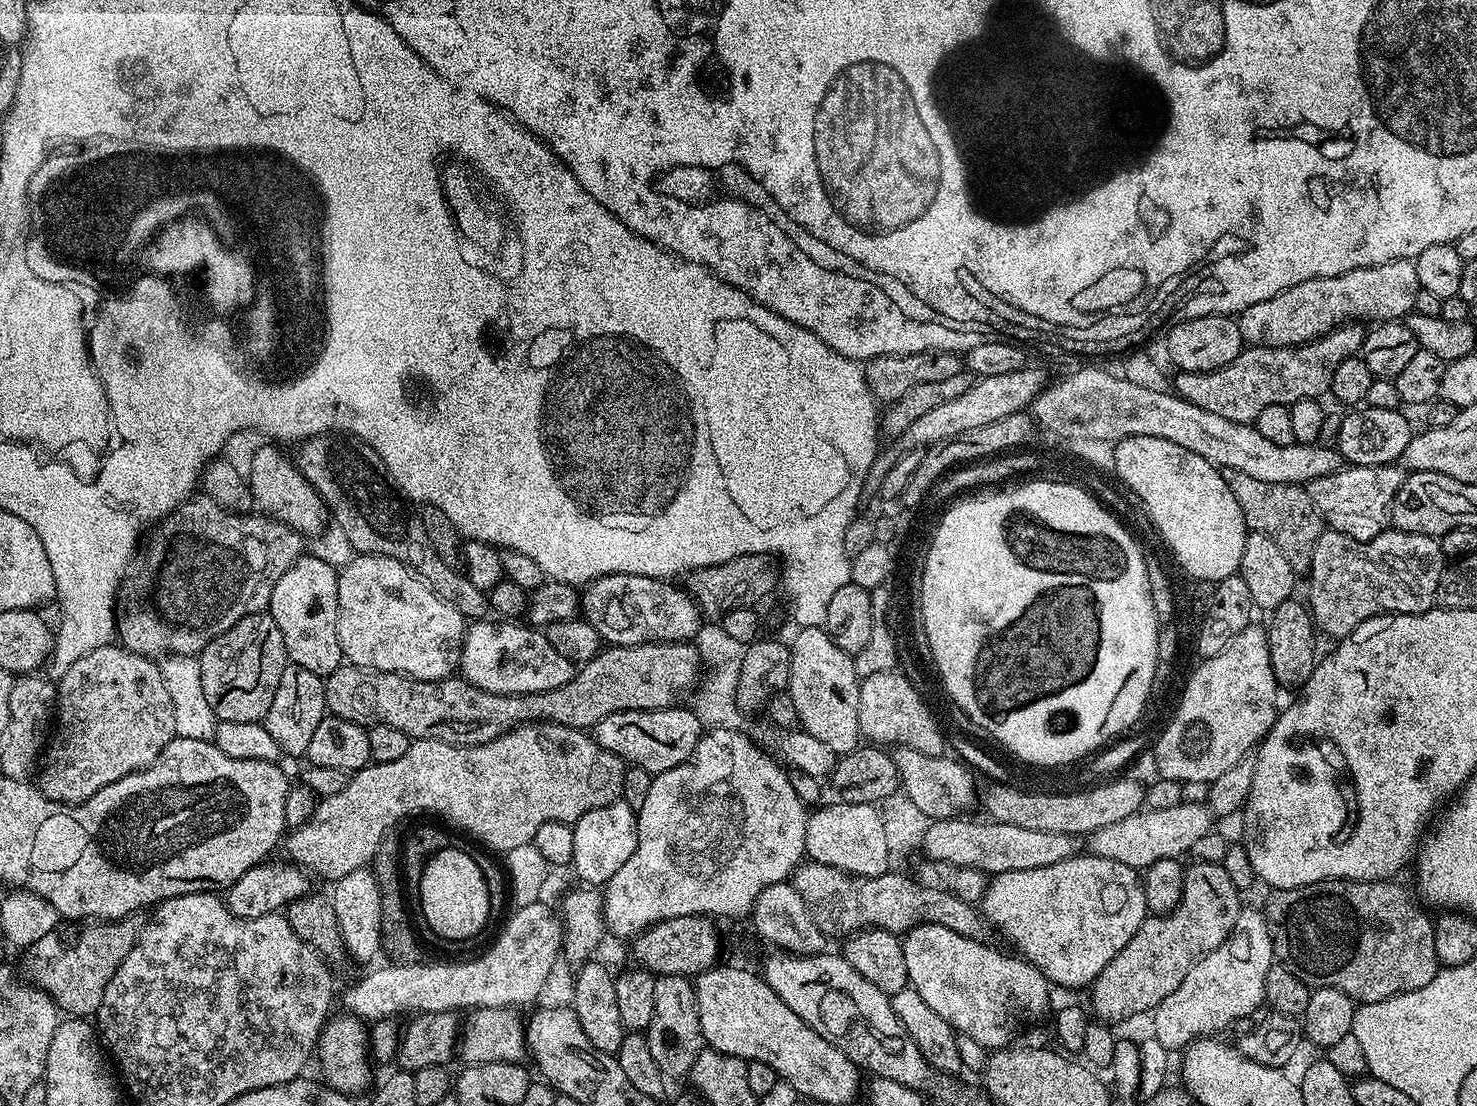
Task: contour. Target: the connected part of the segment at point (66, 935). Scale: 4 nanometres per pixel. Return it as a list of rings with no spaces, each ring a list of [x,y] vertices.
[[[136,918],[61,923],[53,932],[23,949],[23,975],[51,997],[61,1013],[72,1018],[95,1017],[110,978],[114,978],[126,954],[130,954],[141,931],[141,921]]]

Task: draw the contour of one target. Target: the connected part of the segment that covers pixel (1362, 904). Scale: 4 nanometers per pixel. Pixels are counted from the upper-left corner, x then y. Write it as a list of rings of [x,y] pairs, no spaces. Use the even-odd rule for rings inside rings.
[[[1319,880],[1316,884],[1307,884],[1294,890],[1275,889],[1271,893],[1272,897],[1262,904],[1264,917],[1268,919],[1273,957],[1283,964],[1286,970],[1290,970],[1290,974],[1294,974],[1303,984],[1308,985],[1309,989],[1342,990],[1351,1000],[1360,1004],[1382,1002],[1386,998],[1394,998],[1410,990],[1422,990],[1422,986],[1434,982],[1436,973],[1442,967],[1438,962],[1438,954],[1434,954],[1434,920],[1431,915],[1428,917],[1429,909],[1415,895],[1412,897],[1402,885],[1396,883],[1400,882],[1392,880]]]

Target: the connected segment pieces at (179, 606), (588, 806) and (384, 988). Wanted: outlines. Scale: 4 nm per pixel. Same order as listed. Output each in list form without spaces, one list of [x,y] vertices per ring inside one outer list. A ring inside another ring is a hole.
[[[203,494],[193,495],[185,500],[180,507],[169,512],[165,519],[151,529],[151,534],[152,537],[149,538],[148,545],[146,545],[146,540],[142,548],[142,556],[144,554],[144,576],[134,577],[135,575],[133,575],[131,578],[125,579],[123,584],[120,585],[116,601],[115,631],[115,635],[123,647],[128,648],[131,652],[136,652],[139,656],[149,658],[160,658],[165,654],[195,657],[209,642],[214,638],[218,638],[218,634],[226,634],[226,630],[230,630],[230,626],[234,626],[242,618],[264,612],[270,602],[270,594],[274,594],[274,582],[278,582],[278,578],[282,578],[282,574],[286,574],[286,570],[290,570],[290,566],[294,566],[294,562],[299,560],[306,552],[306,548],[304,548],[305,537],[290,526],[283,524],[282,521],[272,519],[271,516],[263,514],[227,512],[218,502],[214,502]]]
[[[543,722],[522,724],[519,728],[502,734],[502,738],[494,738],[490,742],[469,748],[462,748],[459,744],[443,744],[440,740],[412,740],[406,754],[402,754],[402,758],[398,758],[394,762],[371,763],[367,768],[362,768],[359,772],[349,775],[346,790],[342,790],[339,794],[323,797],[315,805],[310,819],[304,825],[291,829],[287,833],[282,848],[288,851],[287,859],[297,868],[304,869],[305,873],[311,874],[313,877],[315,877],[314,875],[321,876],[322,879],[328,880],[327,882],[335,882],[346,878],[346,874],[350,874],[350,870],[369,867],[376,859],[376,851],[380,849],[380,841],[391,833],[388,831],[403,816],[408,816],[411,812],[437,812],[438,815],[445,816],[454,827],[469,832],[476,840],[481,840],[486,847],[493,848],[499,854],[505,854],[516,846],[526,846],[533,843],[538,834],[538,826],[542,826],[542,822],[562,822],[573,825],[578,818],[582,818],[582,814],[586,814],[590,810],[598,810],[602,806],[610,806],[614,801],[619,800],[622,794],[622,778],[625,767],[624,761],[619,760],[614,754],[602,750],[602,746],[598,746],[598,742],[587,731],[561,724],[545,724]]]
[[[544,902],[522,906],[513,911],[513,916],[504,924],[504,929],[496,936],[496,941],[481,956],[473,960],[464,960],[461,964],[394,964],[385,963],[385,968],[373,967],[357,984],[352,984],[344,992],[344,1004],[351,1015],[365,1021],[375,1022],[388,1017],[400,1018],[403,1012],[419,1014],[422,1012],[450,1012],[456,1008],[471,1010],[474,1008],[516,1008],[520,1004],[535,1005],[544,987],[548,984],[548,975],[552,972],[552,963],[561,955],[564,943],[564,931],[561,917],[551,912]]]

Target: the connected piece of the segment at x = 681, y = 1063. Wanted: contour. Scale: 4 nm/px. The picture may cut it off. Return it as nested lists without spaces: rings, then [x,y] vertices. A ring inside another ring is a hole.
[[[656,976],[654,986],[654,1018],[646,1029],[651,1057],[657,1062],[658,1070],[665,1078],[687,1077],[694,1066],[694,1058],[703,1052],[706,1045],[700,1032],[696,989],[693,981],[686,976]]]

